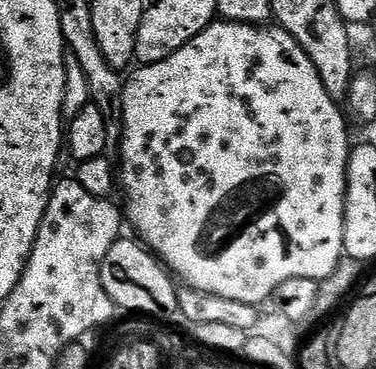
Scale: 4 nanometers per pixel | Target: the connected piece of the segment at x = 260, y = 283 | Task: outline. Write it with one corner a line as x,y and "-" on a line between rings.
216,20
210,26
206,26
193,40
189,40
189,44
185,44
165,60
149,62
135,69
130,71
130,74
132,73
131,79
128,77
123,83
123,133
121,141
118,143
118,145
120,144
119,154
123,157
123,167
121,165
118,167
117,178
121,183
121,194
123,190
123,198
127,201
125,218
126,221
127,218
131,221
132,228
139,233
137,235
138,241
146,246
182,285
192,286
197,292
205,292
209,296
221,296
225,300
241,300
241,304
249,304
250,306
262,307
263,301
266,303
273,291
285,280
308,278
320,283
323,279
328,278
333,272
333,268
337,268
337,264
345,257
343,253
343,220
345,218
345,192
347,191
347,159
351,157
353,146
352,143
347,143
347,126
343,120
344,111
342,109
339,111
335,107
338,106
336,99
332,98
331,93
325,88
325,84
321,84
321,76
317,72
313,60
309,60
309,56
297,44
297,40
293,40
293,36
289,36
289,32
285,32
278,24
250,26
244,22

